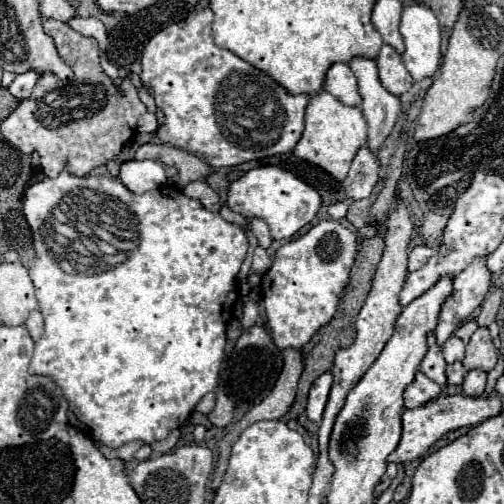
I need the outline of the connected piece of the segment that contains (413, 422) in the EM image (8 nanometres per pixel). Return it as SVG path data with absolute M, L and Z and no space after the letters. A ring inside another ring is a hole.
M440 395L438 401L428 403L418 409L406 409L402 415L402 439L396 447L394 453L390 453L388 461L390 463L408 463L426 453L430 445L434 445L444 433L460 427L474 427L490 417L496 417L502 413L502 401L498 395L488 395L488 397L466 397L466 395Z

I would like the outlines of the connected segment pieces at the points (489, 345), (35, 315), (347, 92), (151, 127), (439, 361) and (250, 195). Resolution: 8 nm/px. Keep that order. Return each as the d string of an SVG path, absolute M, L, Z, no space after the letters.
M478 327L478 331L472 335L470 343L466 345L466 357L462 361L464 369L482 369L482 371L492 371L496 365L498 357L496 357L496 349L494 343L488 335L488 329Z
M34 309L34 311L30 313L30 317L26 319L26 327L28 327L32 339L38 341L40 335L42 335L42 331L44 331L44 319L42 319L42 313L40 313L38 309Z
M334 63L326 71L324 89L328 93L332 93L334 97L338 97L344 105L360 105L360 101L362 101L360 93L358 93L356 77L346 63Z
M144 113L138 119L138 133L156 133L156 129L158 129L158 121L154 113Z
M434 333L428 335L428 353L424 355L422 363L420 363L420 371L426 373L432 381L436 381L440 387L446 387L446 363L444 363L444 357L442 357L442 349L440 345L436 343L436 337Z
M266 165L256 167L248 173L244 173L238 181L234 181L228 189L228 201L226 205L244 215L246 219L258 217L268 223L272 239L292 239L302 227L312 223L316 217L322 199L316 189L312 189L308 183L304 183L300 177L296 177L290 169L284 169L280 165Z

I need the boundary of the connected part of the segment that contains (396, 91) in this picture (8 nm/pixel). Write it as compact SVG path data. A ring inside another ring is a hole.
M384 45L376 57L378 65L378 75L380 83L392 93L392 95L402 95L412 87L412 77L406 71L406 67L400 61L400 55L394 47Z

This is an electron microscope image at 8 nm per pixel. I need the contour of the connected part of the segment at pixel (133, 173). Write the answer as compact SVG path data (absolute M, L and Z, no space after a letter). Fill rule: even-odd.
M126 161L120 169L120 181L132 193L146 193L166 185L166 173L160 161Z

